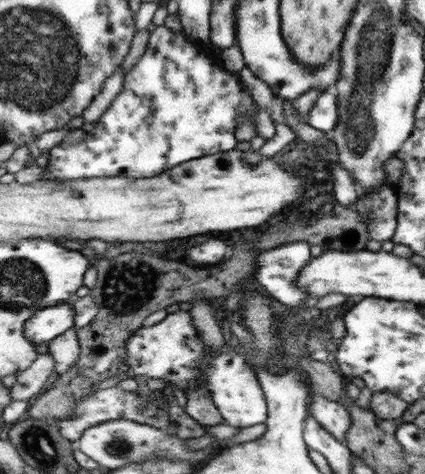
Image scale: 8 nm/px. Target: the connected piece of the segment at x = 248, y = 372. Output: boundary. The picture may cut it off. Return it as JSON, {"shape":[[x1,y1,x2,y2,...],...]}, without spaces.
{"shape":[[178,310,158,324,139,328,130,337,126,348,127,373,130,375,163,380,181,388,184,394,192,387,207,384,216,408,228,425,241,429,266,424,268,404,255,368,246,364,246,358,238,354,234,346,220,346,218,351,208,349,189,311]]}

